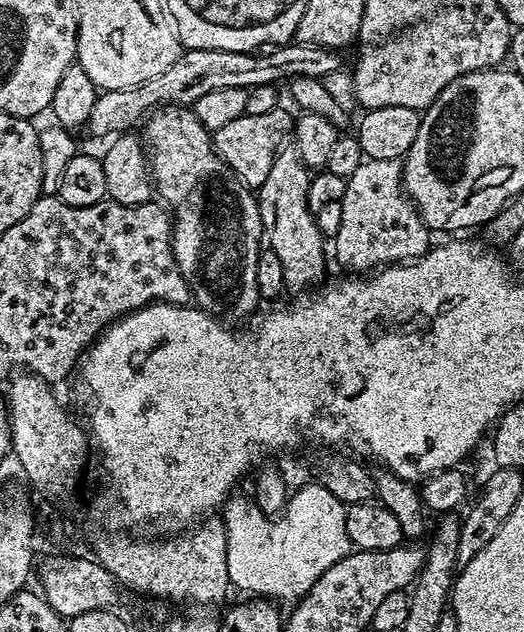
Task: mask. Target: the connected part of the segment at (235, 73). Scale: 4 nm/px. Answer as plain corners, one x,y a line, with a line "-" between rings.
296,41
274,46
264,53
227,49
186,50
175,61
175,65
171,65
171,69
159,73
159,77
151,77
151,81
143,81
143,85
135,85
122,91
101,91
87,127
97,135
112,136
114,133
128,132
137,122
138,126
150,112
162,105
191,105
199,101
199,97
215,93
215,89
245,91
268,83
277,85
280,84
280,79
288,81
299,75
324,80
325,75
331,74
340,65
341,59
337,55
340,54
328,47
314,47
312,43

